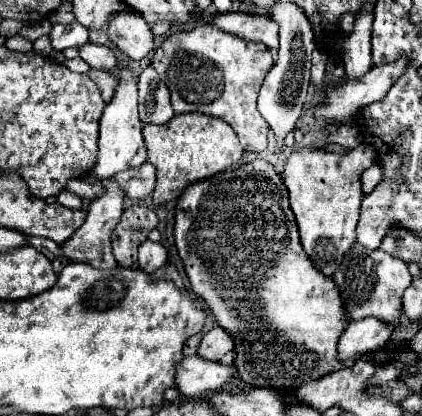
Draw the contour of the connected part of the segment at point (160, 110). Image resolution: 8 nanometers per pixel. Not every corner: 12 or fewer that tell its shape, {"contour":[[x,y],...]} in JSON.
{"contour":[[149,66],[139,76],[139,118],[167,124],[169,90]]}

